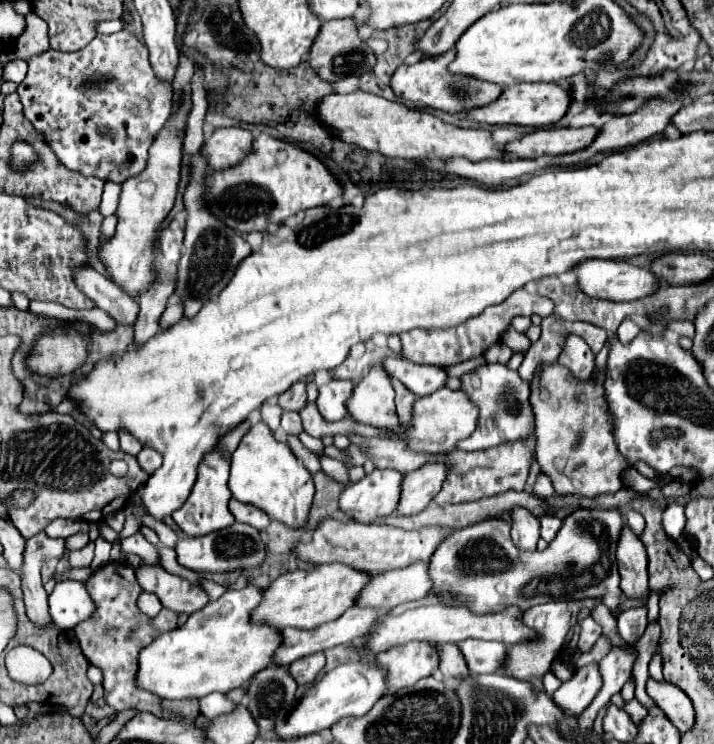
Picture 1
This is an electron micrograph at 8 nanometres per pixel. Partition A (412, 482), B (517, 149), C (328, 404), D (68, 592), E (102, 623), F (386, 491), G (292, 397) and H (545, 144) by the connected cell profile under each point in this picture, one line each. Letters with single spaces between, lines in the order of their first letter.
A
B H
C
D
E
F
G

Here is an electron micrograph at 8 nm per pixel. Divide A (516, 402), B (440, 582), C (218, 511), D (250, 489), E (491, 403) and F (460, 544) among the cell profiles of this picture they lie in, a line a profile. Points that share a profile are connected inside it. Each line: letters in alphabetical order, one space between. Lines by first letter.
A E
B F
C
D

